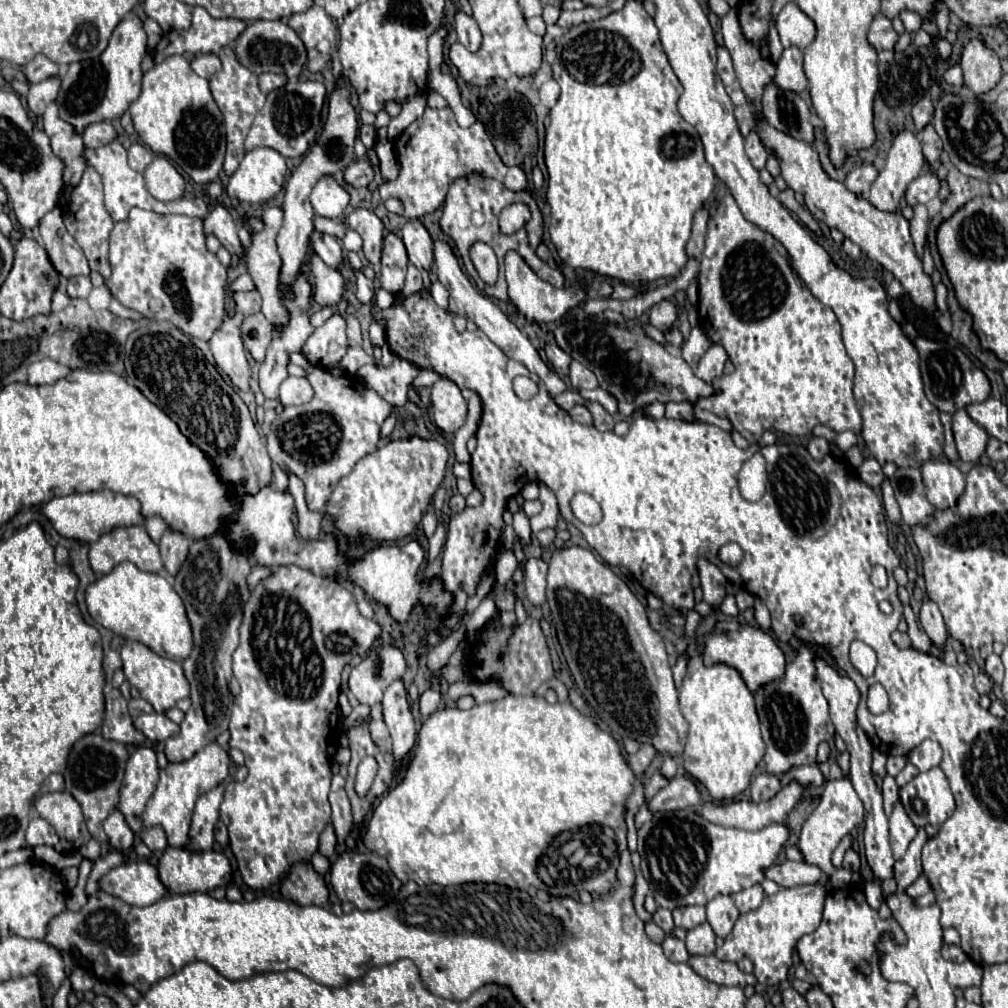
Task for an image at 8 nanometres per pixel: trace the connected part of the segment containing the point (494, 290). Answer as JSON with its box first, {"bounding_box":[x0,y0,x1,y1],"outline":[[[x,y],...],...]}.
{"bounding_box":[488,270,506,300],"outline":[[[500,270],[500,280],[490,288],[488,286],[488,296],[490,298],[498,298],[498,300],[506,300],[506,282],[504,282],[504,270]]]}

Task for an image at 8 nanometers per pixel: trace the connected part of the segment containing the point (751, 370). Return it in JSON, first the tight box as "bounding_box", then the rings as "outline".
{"bounding_box":[696,194,860,444],"outline":[[[730,194],[722,198],[716,214],[708,220],[698,282],[698,322],[706,336],[726,350],[736,370],[718,378],[714,384],[716,392],[700,398],[696,406],[714,412],[720,418],[728,418],[734,430],[738,430],[750,444],[758,442],[766,430],[810,436],[818,424],[824,424],[836,432],[860,432],[860,412],[852,394],[854,364],[846,354],[842,328],[836,314],[810,294],[810,290],[792,270],[786,254],[778,250],[776,238],[744,220],[736,200]]]}

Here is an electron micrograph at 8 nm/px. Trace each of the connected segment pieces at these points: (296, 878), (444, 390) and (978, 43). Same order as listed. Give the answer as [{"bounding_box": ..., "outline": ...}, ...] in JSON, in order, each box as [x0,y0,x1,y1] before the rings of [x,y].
[{"bounding_box":[282,862,328,906],"outline":[[[300,862],[292,868],[292,872],[282,884],[282,894],[302,906],[324,906],[328,900],[328,890],[324,886],[322,876],[316,874],[312,864],[308,862]]]},{"bounding_box":[430,378,466,434],"outline":[[[440,378],[432,390],[430,390],[430,400],[434,404],[434,422],[440,430],[444,430],[446,434],[456,432],[464,422],[466,422],[466,400],[462,398],[460,388],[448,380],[448,378]]]},{"bounding_box":[960,38,1002,94],"outline":[[[972,38],[964,46],[960,66],[964,70],[964,84],[976,94],[984,94],[994,88],[1002,76],[998,54],[980,38]]]}]

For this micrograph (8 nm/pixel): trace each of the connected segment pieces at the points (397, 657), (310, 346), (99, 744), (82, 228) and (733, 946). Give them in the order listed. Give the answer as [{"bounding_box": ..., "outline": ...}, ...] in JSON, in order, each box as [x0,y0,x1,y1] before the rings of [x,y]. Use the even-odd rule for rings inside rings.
[{"bounding_box":[348,646,406,706],"outline":[[[394,646],[372,648],[370,654],[352,668],[348,678],[350,692],[360,704],[374,706],[382,700],[384,690],[406,672],[404,656]]]},{"bounding_box":[302,314,348,366],"outline":[[[332,314],[324,326],[316,328],[314,334],[306,340],[302,354],[314,366],[336,366],[348,350],[348,336],[346,336],[346,320],[342,314]]]},{"bounding_box":[64,734,128,842],"outline":[[[86,734],[72,746],[72,752],[68,758],[68,768],[64,772],[66,790],[80,802],[80,806],[84,810],[84,820],[86,820],[88,832],[98,842],[108,842],[108,838],[102,830],[102,822],[106,820],[108,814],[112,814],[116,810],[116,806],[120,802],[120,788],[122,788],[126,760],[128,760],[126,746],[120,742],[114,742],[114,740],[106,740],[100,734]]]},{"bounding_box":[64,176,114,278],"outline":[[[84,176],[80,184],[70,194],[70,204],[64,208],[64,222],[70,236],[80,244],[84,250],[90,270],[100,272],[104,278],[110,276],[110,264],[108,264],[108,236],[114,228],[112,216],[104,208],[102,200],[102,182],[100,176]]]},{"bounding_box":[716,884,826,986],"outline":[[[808,884],[802,888],[782,888],[774,896],[766,896],[762,906],[740,914],[734,924],[734,930],[724,938],[722,948],[716,950],[716,958],[738,962],[740,958],[750,958],[754,964],[754,976],[760,984],[776,986],[786,980],[788,970],[792,968],[792,952],[796,942],[818,928],[822,920],[826,890],[822,884]]]}]

